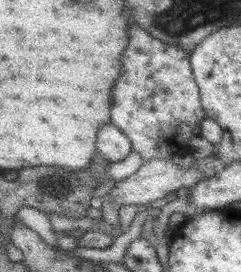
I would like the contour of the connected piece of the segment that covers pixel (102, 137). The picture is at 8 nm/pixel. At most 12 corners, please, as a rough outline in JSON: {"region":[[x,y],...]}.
{"region":[[110,121],[96,133],[96,152],[110,162],[132,149]]}

